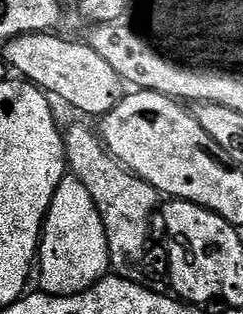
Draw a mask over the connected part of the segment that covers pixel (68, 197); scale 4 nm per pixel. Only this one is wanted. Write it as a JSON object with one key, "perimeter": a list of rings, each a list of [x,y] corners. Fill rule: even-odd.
{"perimeter":[[[71,173],[55,189],[55,197],[47,209],[45,228],[41,231],[39,248],[40,290],[46,295],[78,295],[105,278],[109,267],[110,232],[106,231],[91,201],[91,193]]]}

